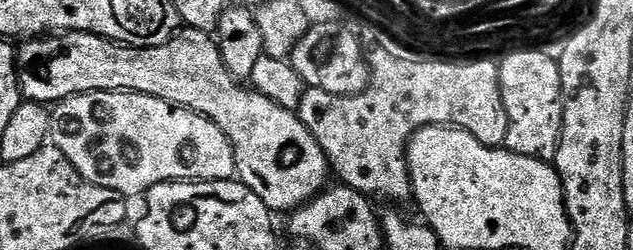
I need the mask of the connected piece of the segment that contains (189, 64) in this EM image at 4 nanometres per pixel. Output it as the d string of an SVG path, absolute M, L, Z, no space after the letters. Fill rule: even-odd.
M182 28L171 40L163 44L140 47L123 46L97 34L70 30L52 36L30 38L22 46L25 47L17 50L17 82L21 85L22 95L28 101L56 104L76 94L116 90L126 94L155 96L159 100L170 102L172 106L182 106L211 119L231 144L237 165L236 177L247 188L251 188L251 192L255 192L259 200L263 200L270 212L292 212L298 206L304 206L326 189L330 181L329 158L323 152L323 148L319 148L315 136L311 136L309 129L303 125L294 111L273 103L255 89L244 90L245 86L239 84L224 66L220 48L212 33Z

